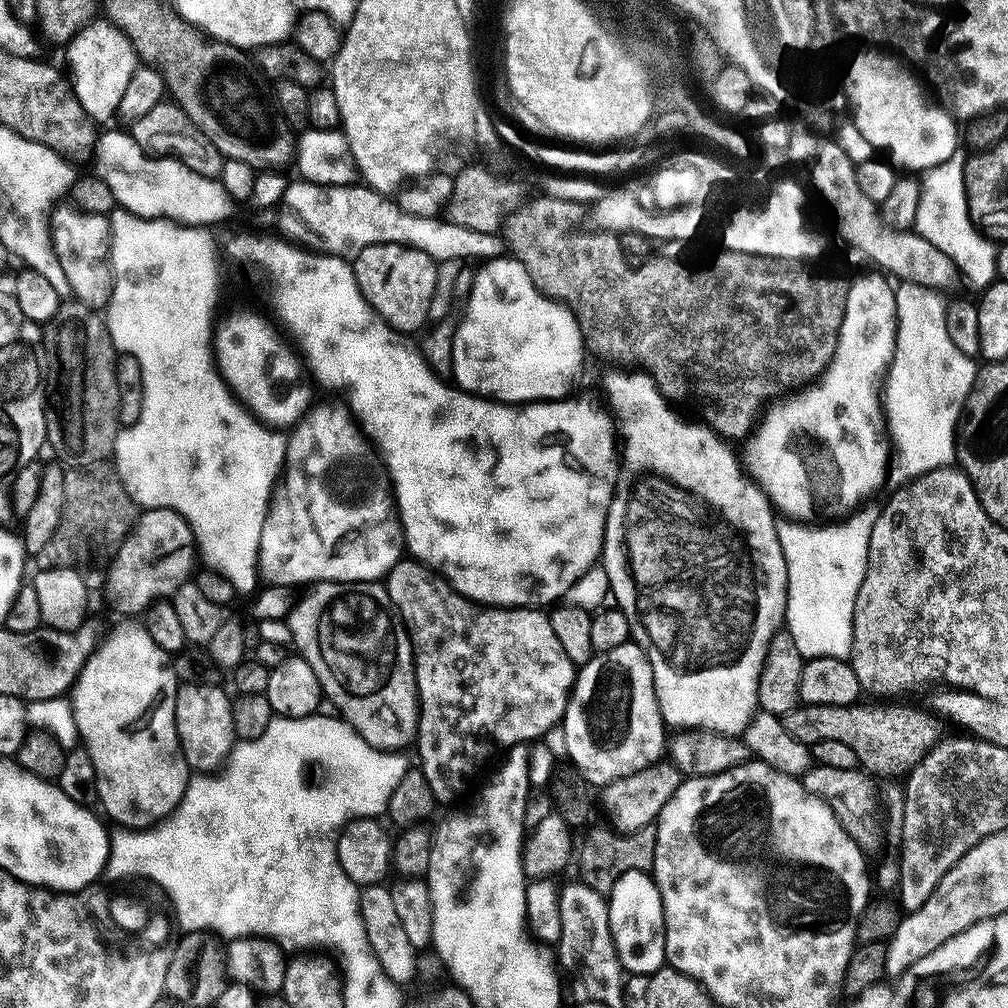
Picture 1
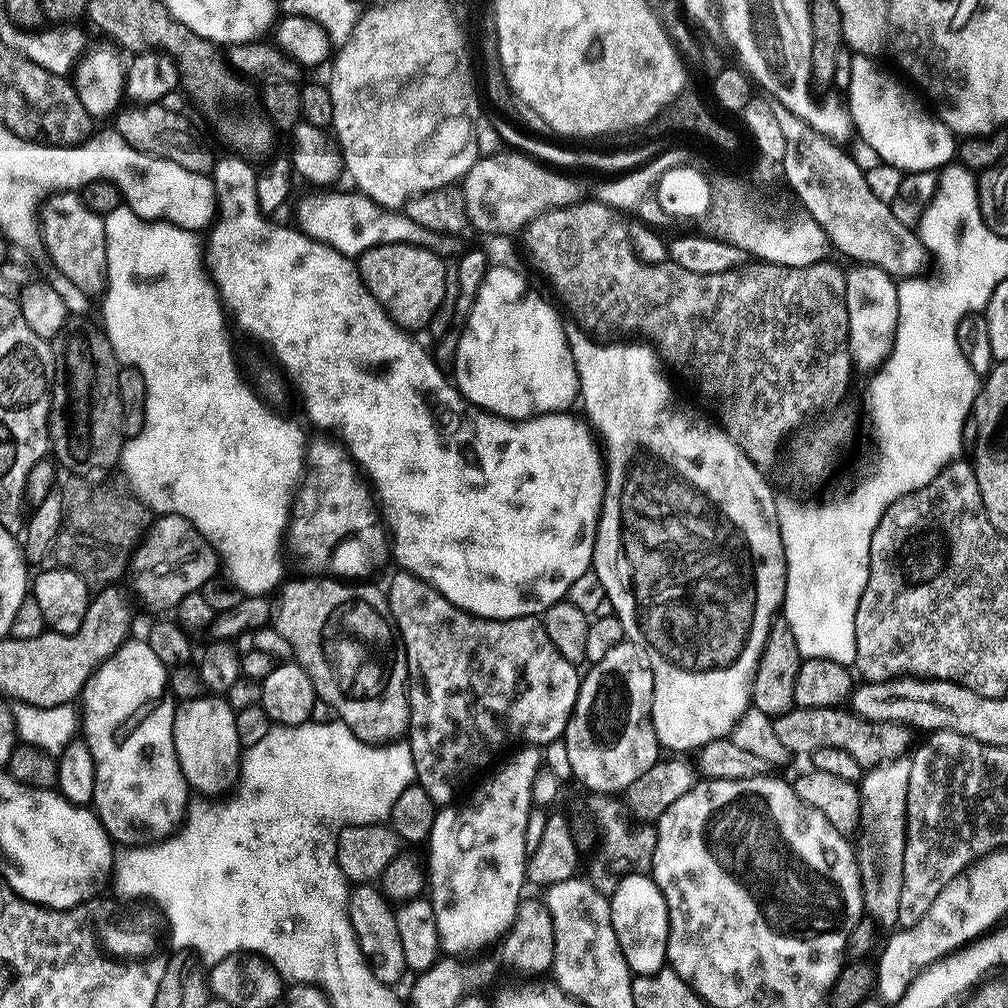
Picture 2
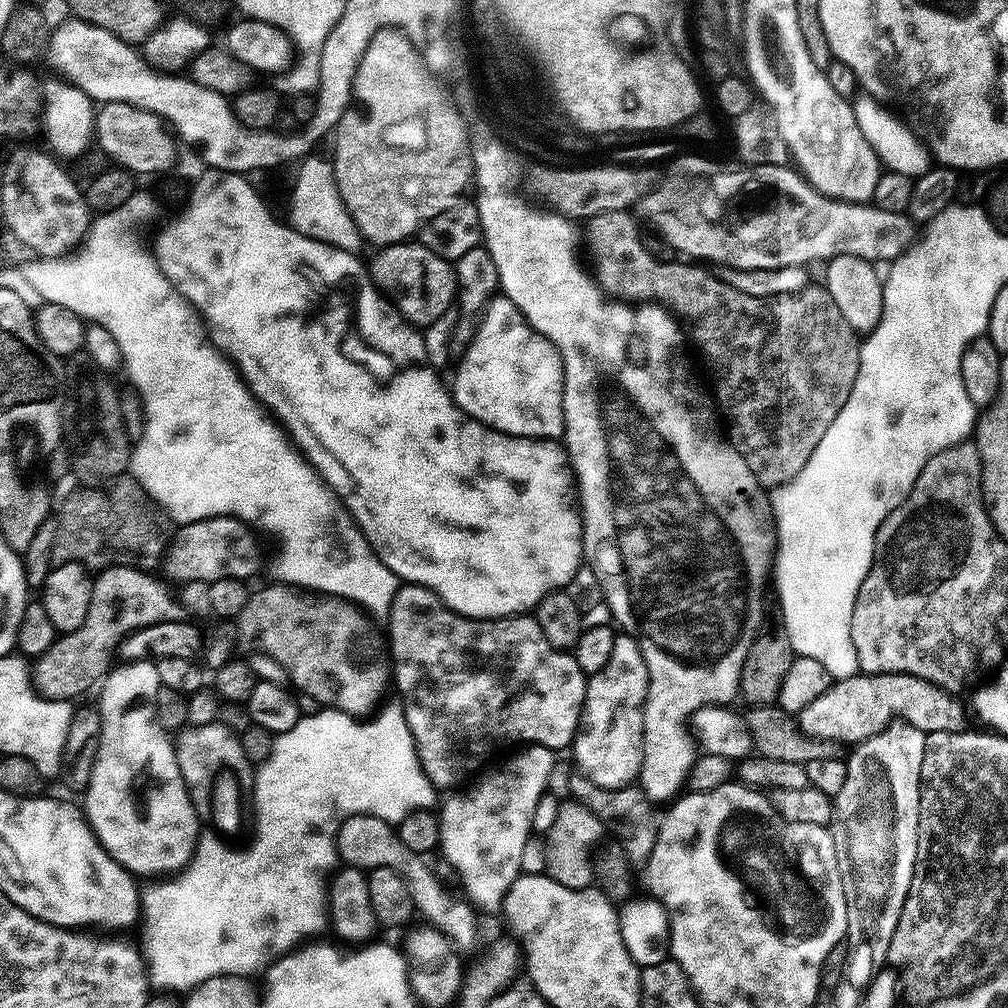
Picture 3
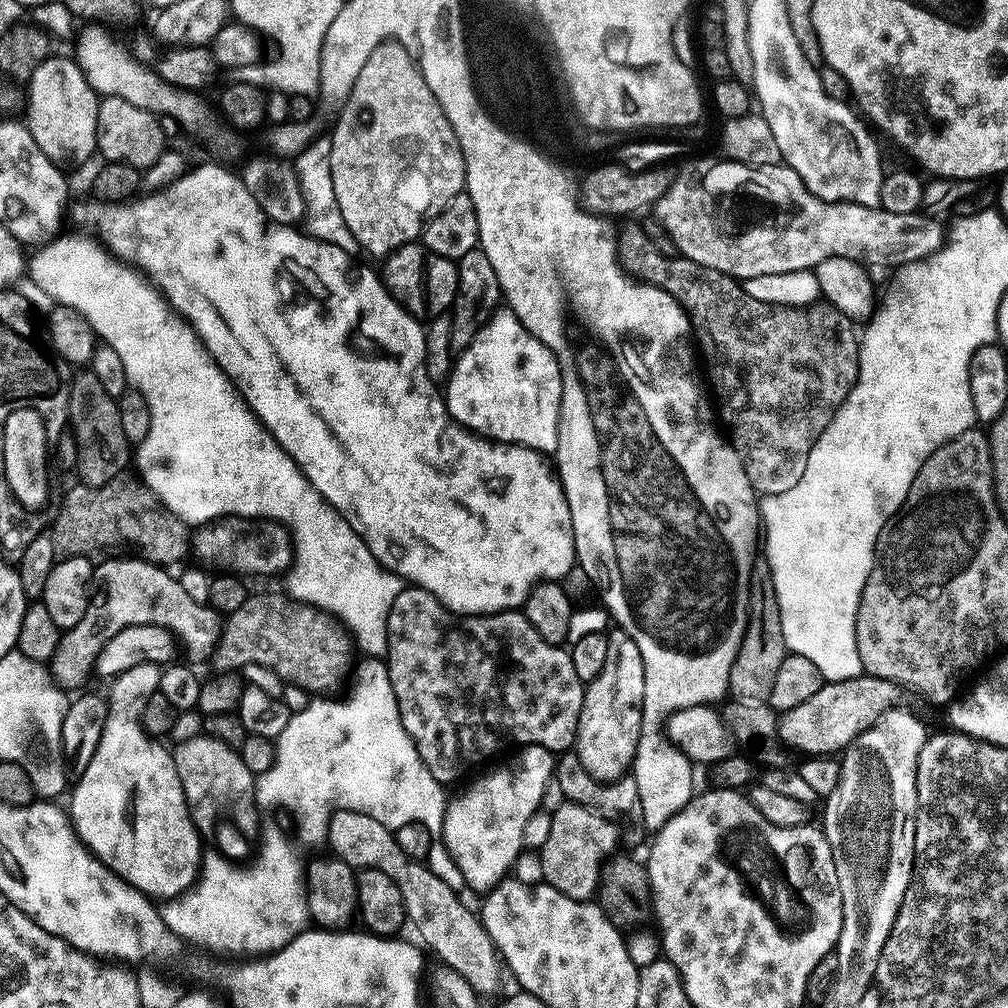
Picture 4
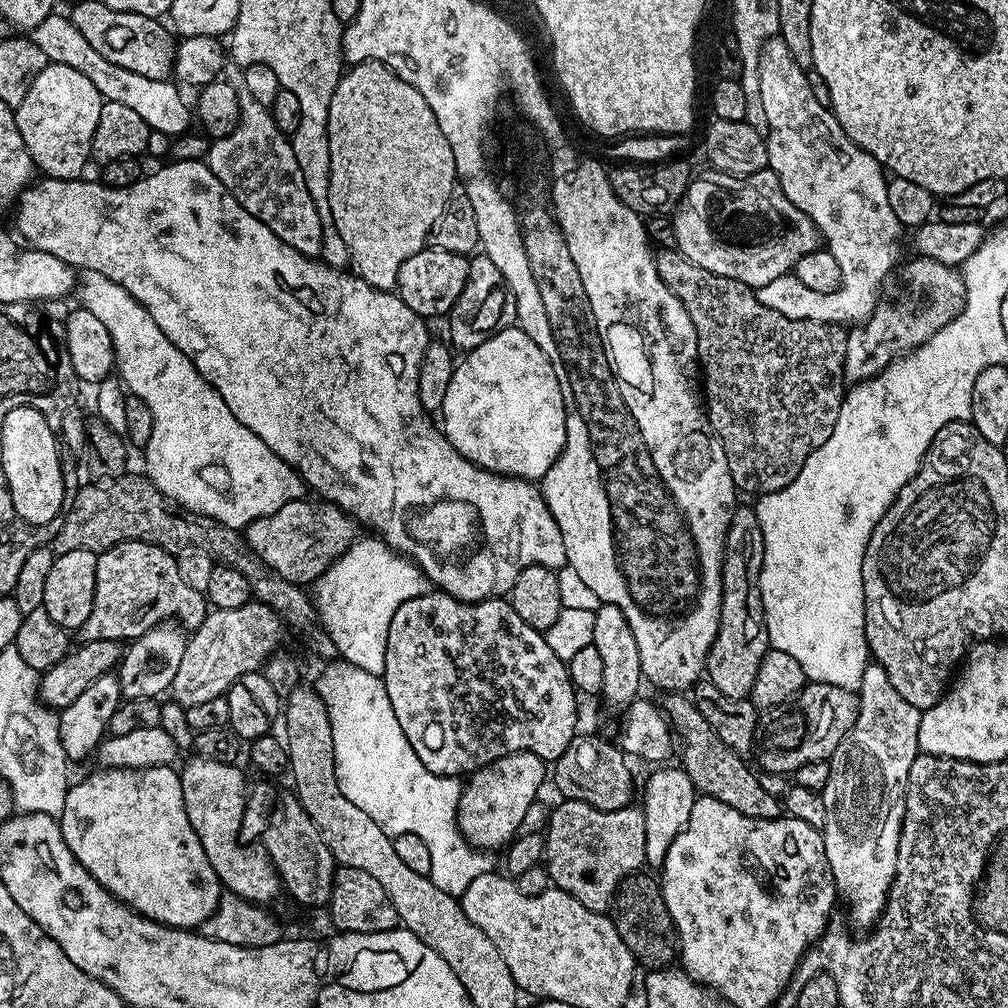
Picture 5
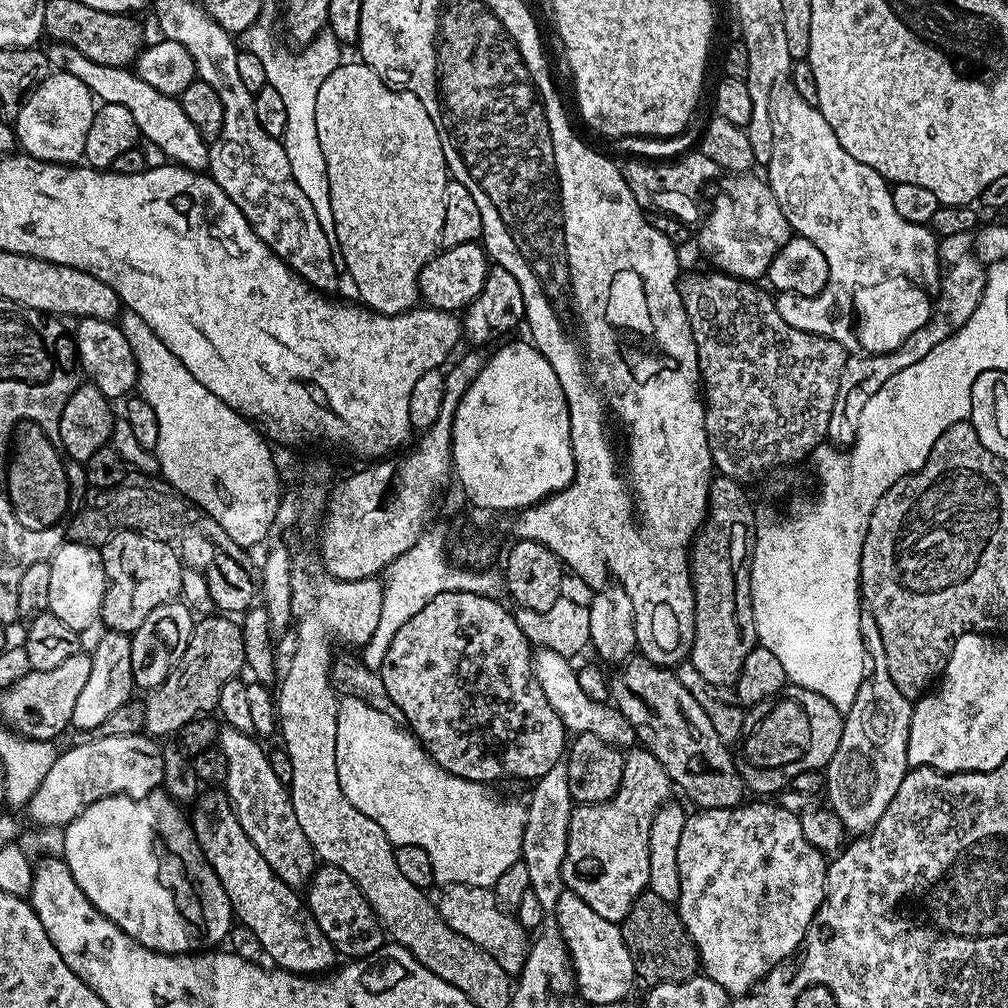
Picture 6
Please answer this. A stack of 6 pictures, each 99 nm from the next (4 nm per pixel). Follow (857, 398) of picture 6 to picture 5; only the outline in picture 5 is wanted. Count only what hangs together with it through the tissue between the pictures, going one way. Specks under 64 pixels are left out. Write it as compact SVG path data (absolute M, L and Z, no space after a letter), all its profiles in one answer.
M917 255L915 259L909 264L901 263L898 268L909 296L901 300L881 299L862 326L848 332L850 355L844 364L844 378L849 385L877 376L901 354L926 343L964 309L966 286L961 269L943 265L932 257Z

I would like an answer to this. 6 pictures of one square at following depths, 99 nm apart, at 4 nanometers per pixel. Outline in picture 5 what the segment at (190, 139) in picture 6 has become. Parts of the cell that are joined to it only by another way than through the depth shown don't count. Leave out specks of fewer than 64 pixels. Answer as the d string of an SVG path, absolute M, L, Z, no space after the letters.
M53 15L49 26L41 26L35 29L34 39L38 50L46 54L49 62L64 63L84 74L97 87L98 94L103 96L105 101L122 106L130 106L134 114L139 114L142 122L153 133L161 132L164 136L180 136L188 128L188 123L193 123L194 116L190 111L190 104L184 101L184 96L175 88L177 85L171 79L155 80L154 78L142 78L142 74L134 74L134 70L125 70L122 66L114 66L114 62L102 58L86 38L82 38L82 33L78 26L72 24L67 15Z

